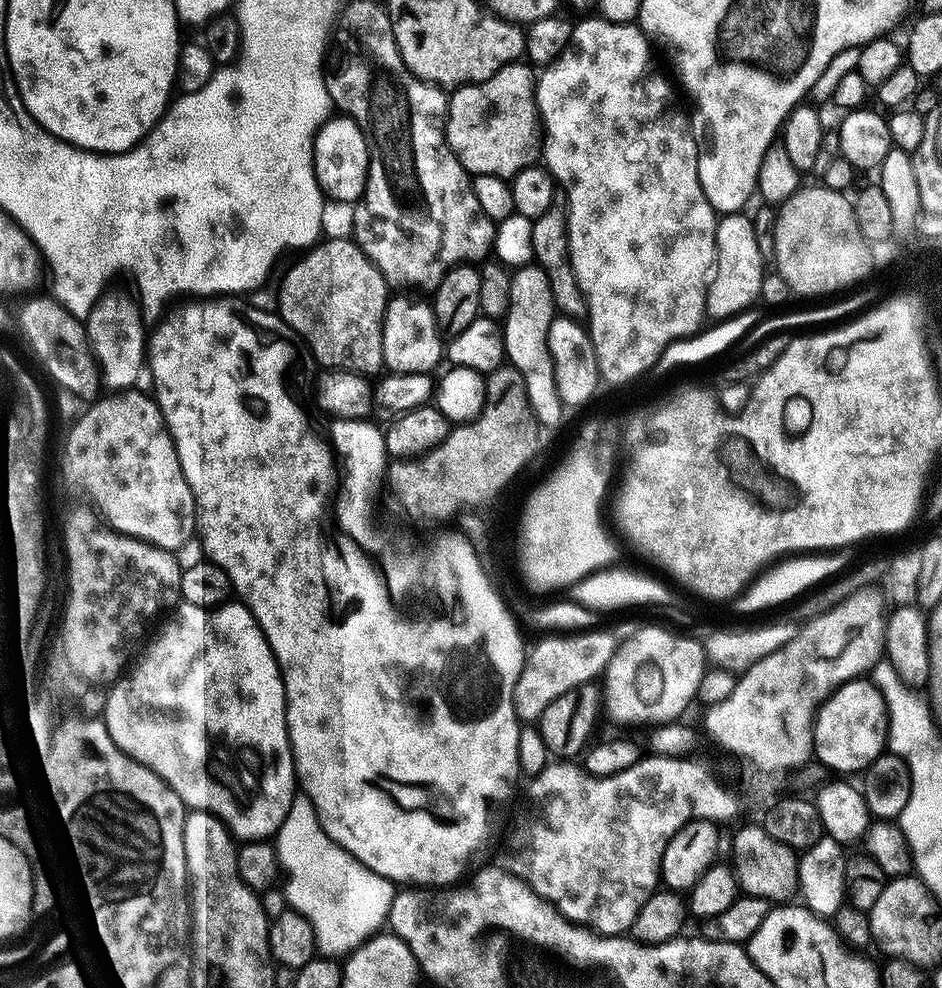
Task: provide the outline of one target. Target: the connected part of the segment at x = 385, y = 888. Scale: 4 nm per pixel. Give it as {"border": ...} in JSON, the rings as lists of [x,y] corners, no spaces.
{"border":[[[311,803],[302,804],[295,809],[290,824],[292,848],[296,851],[296,869],[292,872],[292,892],[296,895],[294,908],[312,920],[322,933],[323,947],[325,944],[329,953],[351,954],[388,924],[398,888],[393,881],[352,856],[329,831]]]}

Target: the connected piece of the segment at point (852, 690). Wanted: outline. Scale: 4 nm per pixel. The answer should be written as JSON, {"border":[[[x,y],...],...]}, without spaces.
{"border":[[[857,678],[841,684],[819,708],[816,722],[812,725],[814,756],[829,773],[863,773],[886,748],[888,718],[884,699],[869,679]]]}

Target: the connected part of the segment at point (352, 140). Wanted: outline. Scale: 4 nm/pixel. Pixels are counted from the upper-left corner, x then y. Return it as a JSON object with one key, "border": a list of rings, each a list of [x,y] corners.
{"border":[[[347,114],[333,115],[314,138],[314,170],[320,189],[329,201],[341,200],[349,206],[355,205],[366,190],[368,167],[372,161],[372,150],[368,133],[357,120]]]}

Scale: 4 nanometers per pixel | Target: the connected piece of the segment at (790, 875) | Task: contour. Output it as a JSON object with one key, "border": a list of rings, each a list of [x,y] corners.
{"border":[[[763,825],[746,826],[732,840],[730,866],[743,895],[762,897],[774,904],[793,899],[799,891],[798,864],[799,857],[795,849],[775,842],[774,838],[766,834]]]}

